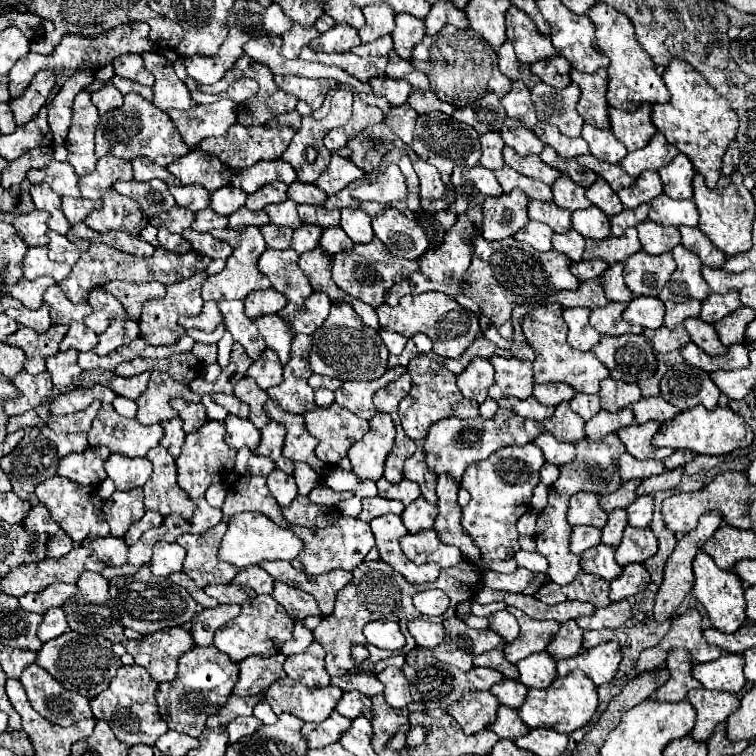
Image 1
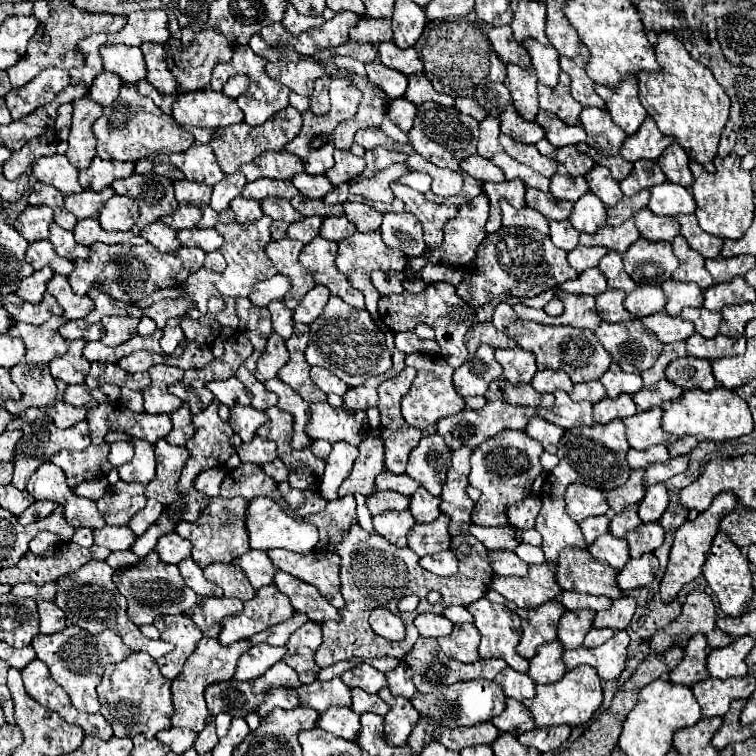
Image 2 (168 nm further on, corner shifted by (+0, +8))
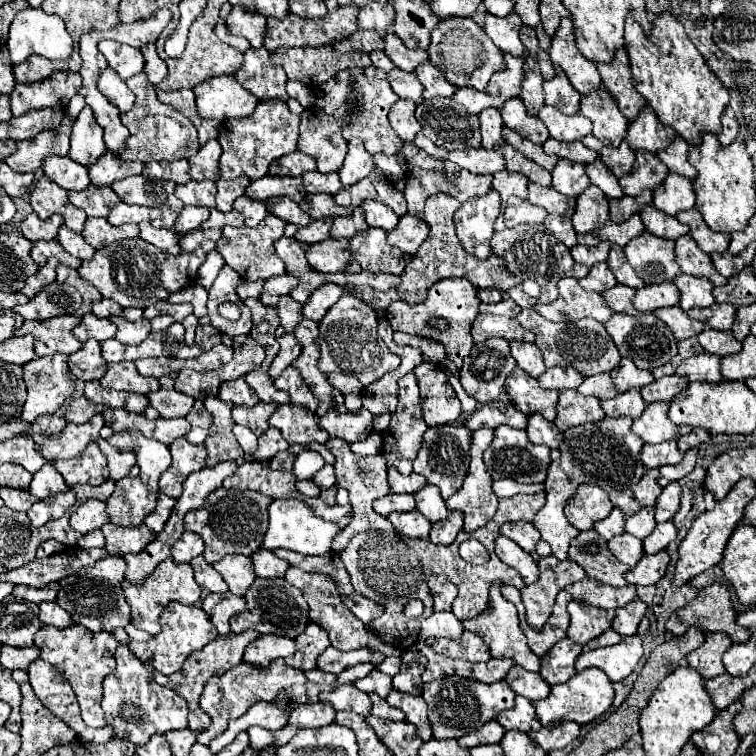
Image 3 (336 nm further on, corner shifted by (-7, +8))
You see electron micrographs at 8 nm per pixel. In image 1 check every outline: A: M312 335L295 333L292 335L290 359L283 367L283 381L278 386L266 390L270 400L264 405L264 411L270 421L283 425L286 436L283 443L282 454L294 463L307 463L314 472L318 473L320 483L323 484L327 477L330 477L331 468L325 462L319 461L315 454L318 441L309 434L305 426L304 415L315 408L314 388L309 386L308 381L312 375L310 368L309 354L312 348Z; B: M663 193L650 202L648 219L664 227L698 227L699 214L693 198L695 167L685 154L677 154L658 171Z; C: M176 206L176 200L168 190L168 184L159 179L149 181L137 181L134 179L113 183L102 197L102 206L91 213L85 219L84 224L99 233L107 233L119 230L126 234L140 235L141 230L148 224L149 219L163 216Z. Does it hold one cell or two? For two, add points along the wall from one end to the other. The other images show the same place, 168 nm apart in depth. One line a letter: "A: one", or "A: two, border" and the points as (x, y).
A: two, border (270, 399), (291, 413), (303, 415)
B: two, border (663, 193), (666, 193), (673, 199), (691, 200)
C: two, border (112, 188), (132, 198), (140, 206), (143, 214), (148, 219)

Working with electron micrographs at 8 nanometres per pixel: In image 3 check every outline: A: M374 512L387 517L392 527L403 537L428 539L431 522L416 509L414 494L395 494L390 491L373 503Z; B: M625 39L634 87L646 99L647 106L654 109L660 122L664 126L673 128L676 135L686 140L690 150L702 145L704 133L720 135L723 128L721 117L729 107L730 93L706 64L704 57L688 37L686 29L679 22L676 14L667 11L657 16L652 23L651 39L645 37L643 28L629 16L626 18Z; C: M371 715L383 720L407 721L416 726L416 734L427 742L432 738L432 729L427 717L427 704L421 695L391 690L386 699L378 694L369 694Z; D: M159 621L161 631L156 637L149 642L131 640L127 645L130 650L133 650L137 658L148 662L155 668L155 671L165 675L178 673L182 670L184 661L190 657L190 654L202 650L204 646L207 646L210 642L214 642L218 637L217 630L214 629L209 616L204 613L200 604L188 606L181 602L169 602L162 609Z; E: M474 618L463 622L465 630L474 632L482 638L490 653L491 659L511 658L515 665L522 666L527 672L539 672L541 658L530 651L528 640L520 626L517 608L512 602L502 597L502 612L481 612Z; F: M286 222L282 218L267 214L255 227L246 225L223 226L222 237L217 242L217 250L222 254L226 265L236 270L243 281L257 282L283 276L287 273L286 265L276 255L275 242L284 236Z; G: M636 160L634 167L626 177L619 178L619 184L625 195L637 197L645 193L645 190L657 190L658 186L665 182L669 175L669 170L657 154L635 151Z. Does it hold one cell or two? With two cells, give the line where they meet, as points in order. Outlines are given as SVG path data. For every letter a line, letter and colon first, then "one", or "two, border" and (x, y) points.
A: two, border (414, 509), (405, 512), (393, 511), (387, 517)
B: one
C: two, border (384, 699), (394, 707), (397, 707), (404, 715), (405, 720)
D: one
E: one
F: one
G: one

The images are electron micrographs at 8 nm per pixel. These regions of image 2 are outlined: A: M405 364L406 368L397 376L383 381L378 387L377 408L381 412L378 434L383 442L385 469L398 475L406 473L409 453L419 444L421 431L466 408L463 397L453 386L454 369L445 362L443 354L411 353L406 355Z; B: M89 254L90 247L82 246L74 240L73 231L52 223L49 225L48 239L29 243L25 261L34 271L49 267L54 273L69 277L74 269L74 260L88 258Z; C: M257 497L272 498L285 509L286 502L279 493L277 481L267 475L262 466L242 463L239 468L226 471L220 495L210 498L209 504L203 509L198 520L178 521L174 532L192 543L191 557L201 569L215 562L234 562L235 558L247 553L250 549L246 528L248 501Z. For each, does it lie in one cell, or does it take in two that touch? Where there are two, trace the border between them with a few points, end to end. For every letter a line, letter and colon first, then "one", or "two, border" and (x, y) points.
A: two, border (406, 366), (410, 365), (415, 374), (401, 399), (401, 415), (409, 425), (420, 431)
B: two, border (48, 238), (59, 255), (73, 261)
C: two, border (220, 494), (226, 498), (241, 496), (248, 500)

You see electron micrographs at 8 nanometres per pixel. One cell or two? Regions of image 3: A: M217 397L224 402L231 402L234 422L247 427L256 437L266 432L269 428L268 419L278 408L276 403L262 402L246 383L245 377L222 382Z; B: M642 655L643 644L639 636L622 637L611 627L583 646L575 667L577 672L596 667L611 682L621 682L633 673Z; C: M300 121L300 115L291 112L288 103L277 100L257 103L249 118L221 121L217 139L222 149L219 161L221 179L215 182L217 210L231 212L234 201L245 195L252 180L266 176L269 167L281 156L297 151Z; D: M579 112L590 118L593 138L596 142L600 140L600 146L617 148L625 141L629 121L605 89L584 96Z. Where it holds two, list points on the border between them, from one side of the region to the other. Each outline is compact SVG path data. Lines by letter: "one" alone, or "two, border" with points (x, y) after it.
A: two, border (261, 401), (251, 406), (236, 405), (233, 407)
B: two, border (623, 637), (613, 645), (583, 649)
C: two, border (221, 179), (246, 175), (251, 180)
D: one

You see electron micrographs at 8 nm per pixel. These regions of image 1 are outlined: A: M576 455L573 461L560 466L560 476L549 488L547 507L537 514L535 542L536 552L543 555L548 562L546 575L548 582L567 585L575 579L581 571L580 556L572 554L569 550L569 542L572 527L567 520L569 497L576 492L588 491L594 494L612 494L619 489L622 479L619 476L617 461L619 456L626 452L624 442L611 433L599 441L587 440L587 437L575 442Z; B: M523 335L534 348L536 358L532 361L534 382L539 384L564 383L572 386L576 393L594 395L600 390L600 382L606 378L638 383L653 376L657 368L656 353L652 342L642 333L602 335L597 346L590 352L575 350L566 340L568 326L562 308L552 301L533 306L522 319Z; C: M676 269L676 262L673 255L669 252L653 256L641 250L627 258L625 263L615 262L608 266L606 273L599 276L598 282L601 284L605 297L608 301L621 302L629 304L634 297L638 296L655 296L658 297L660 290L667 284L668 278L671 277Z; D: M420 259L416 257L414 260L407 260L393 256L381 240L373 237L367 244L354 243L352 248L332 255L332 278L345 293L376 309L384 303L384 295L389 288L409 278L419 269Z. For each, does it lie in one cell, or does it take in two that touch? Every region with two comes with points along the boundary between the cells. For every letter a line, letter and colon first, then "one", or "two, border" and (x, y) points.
A: one
B: two, border (590, 350), (608, 370), (610, 376)
C: two, border (624, 263), (623, 281), (634, 296)
D: one

